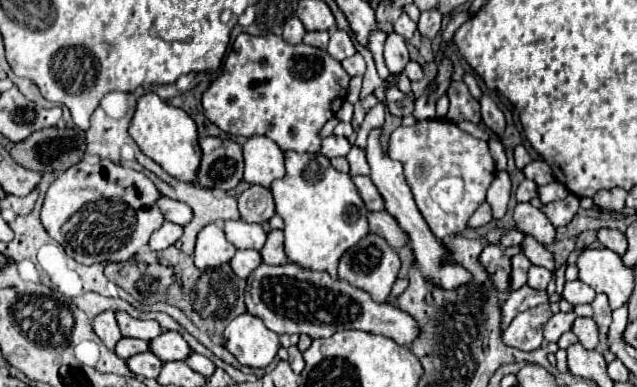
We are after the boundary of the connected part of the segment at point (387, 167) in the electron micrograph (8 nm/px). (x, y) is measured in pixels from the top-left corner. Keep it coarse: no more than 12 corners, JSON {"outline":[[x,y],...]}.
{"outline":[[367,140],[371,180],[385,210],[411,238],[423,276],[453,290],[471,274],[445,262],[447,250],[421,218],[403,166]]}

